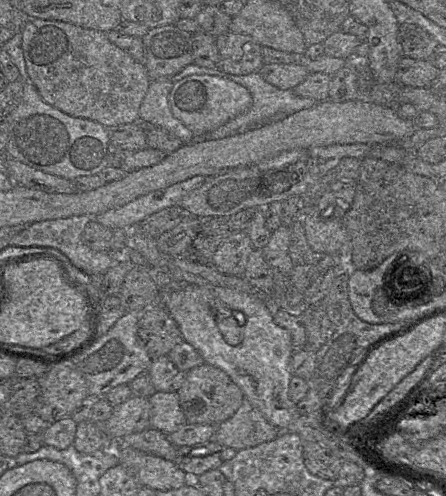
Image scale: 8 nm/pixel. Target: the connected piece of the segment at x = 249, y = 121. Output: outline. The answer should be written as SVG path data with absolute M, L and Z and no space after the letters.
M189 64L176 75L174 75L171 79L174 83L192 74L207 74L229 79L244 86L251 93L252 96L252 104L246 111L237 115L224 125L209 132L205 137L203 137L206 139L221 139L224 137L244 133L253 127L260 126L262 124L268 124L269 122L282 120L300 110L311 108L317 103L314 99L298 96L293 92L293 90L283 90L277 88L276 86L265 81L259 72L253 72L247 75L232 75L229 73L225 73L220 68L206 68L198 66L196 64Z

